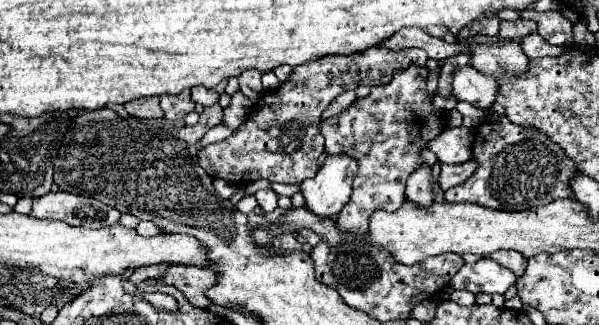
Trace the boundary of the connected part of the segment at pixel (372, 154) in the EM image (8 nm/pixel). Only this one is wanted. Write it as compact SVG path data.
M409 67L407 71L399 71L393 75L389 85L373 87L373 91L365 99L357 99L345 113L339 113L335 117L329 117L321 121L319 131L325 137L325 153L327 155L353 155L357 161L357 175L353 179L353 193L349 203L343 207L343 211L337 215L339 229L343 231L355 231L355 235L363 235L369 227L369 215L377 209L383 211L397 211L405 201L405 183L407 175L415 171L415 167L423 167L421 151L427 149L427 143L435 139L445 127L447 127L447 115L433 107L431 95L427 91L427 67Z

